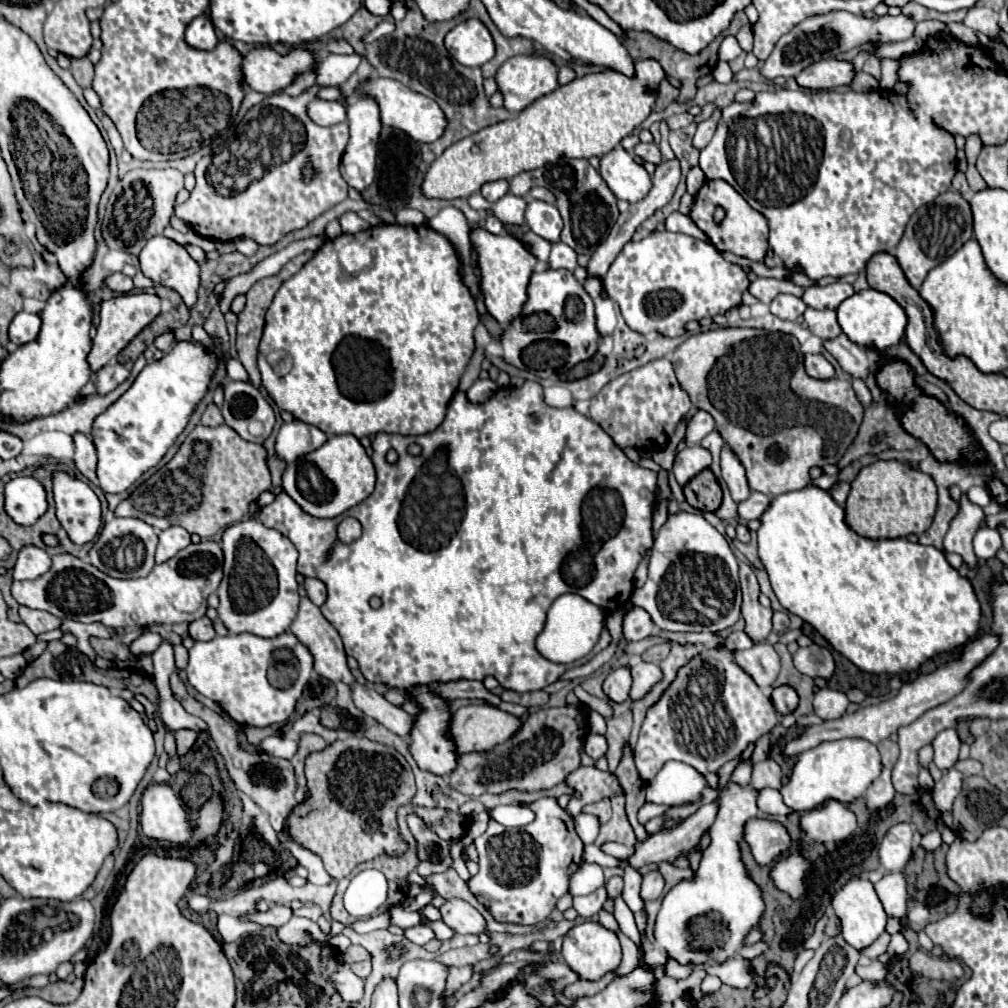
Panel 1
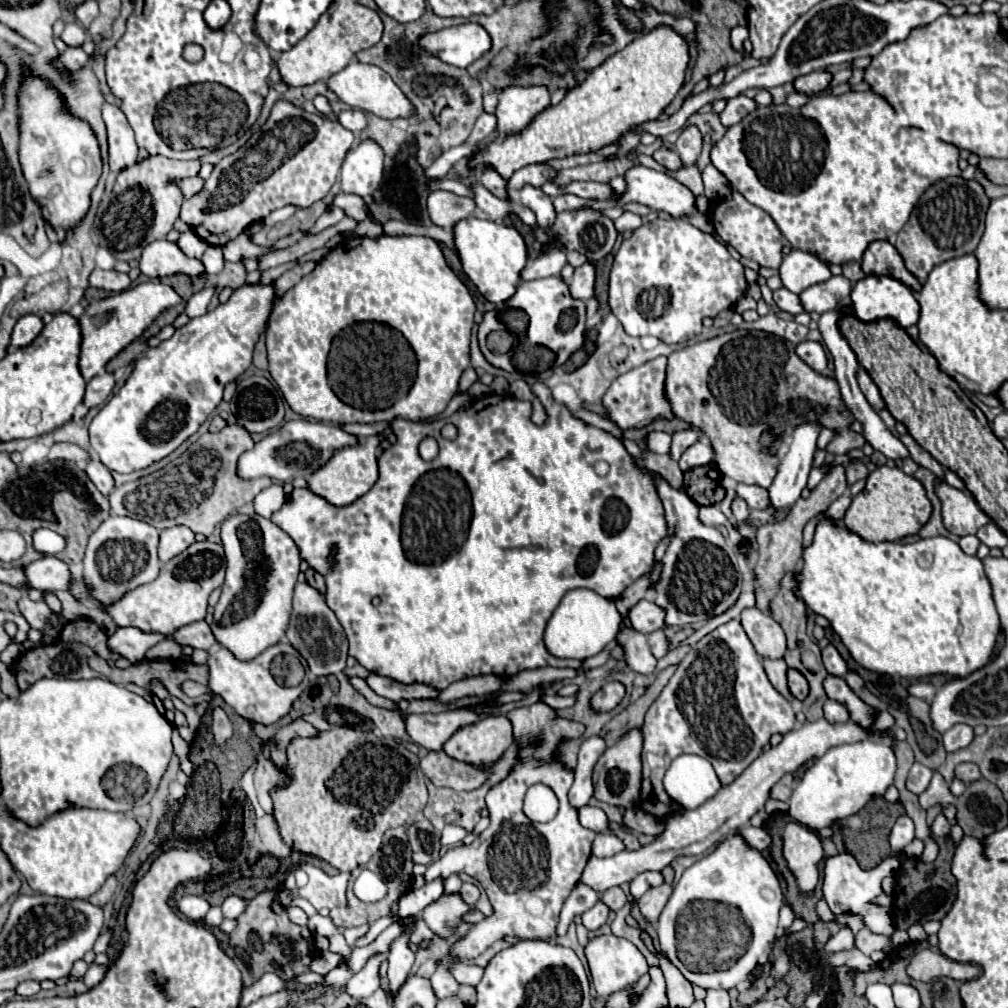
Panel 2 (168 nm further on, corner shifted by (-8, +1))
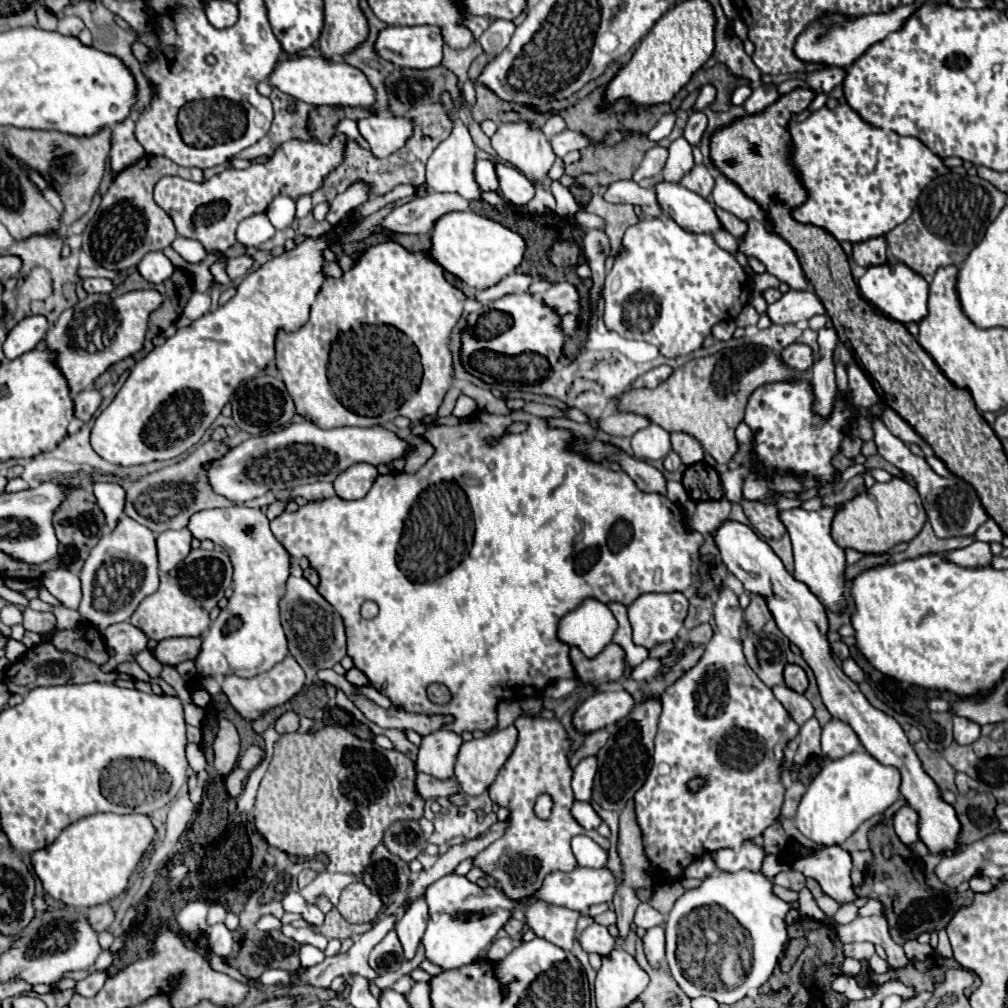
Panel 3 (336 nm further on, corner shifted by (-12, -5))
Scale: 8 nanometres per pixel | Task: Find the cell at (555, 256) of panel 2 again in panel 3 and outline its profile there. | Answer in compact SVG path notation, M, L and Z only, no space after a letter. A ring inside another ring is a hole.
M508 274L506 278L502 278L498 284L490 286L490 288L484 288L484 290L476 290L472 296L468 296L470 300L476 300L476 302L488 302L488 300L496 300L496 298L502 298L506 294L520 294L520 292L526 292L528 284L532 282L532 276L526 276L526 274Z

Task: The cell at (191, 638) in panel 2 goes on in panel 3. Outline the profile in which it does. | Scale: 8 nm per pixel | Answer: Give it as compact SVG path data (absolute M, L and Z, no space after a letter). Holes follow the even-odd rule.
M168 638L156 644L154 658L164 666L176 666L184 660L194 660L200 652L200 638Z

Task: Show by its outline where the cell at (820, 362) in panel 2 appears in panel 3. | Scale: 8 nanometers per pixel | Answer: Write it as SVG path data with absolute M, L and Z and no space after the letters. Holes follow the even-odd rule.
M794 342L790 346L786 346L782 352L780 352L780 360L794 372L808 372L812 368L812 350L806 346L806 344L800 344L800 342Z

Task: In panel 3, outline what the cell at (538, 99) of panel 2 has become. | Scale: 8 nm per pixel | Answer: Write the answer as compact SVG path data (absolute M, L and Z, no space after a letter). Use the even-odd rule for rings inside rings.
M526 122L500 124L492 136L492 146L500 160L516 166L534 186L540 186L552 168L556 154L540 130L530 130Z

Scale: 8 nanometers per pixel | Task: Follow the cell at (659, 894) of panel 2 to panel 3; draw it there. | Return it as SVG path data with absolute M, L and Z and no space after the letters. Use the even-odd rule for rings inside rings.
M640 904L638 908L636 908L636 916L634 916L634 924L638 926L638 928L654 928L654 926L658 926L658 924L664 924L664 916L658 912L658 910L654 910L650 904Z

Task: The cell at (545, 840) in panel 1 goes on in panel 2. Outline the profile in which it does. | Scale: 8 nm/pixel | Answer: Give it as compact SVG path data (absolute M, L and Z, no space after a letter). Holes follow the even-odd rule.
M544 702L514 708L506 716L514 726L514 738L516 744L520 746L522 762L514 768L514 772L504 782L500 782L496 788L488 792L486 804L490 810L490 826L470 846L462 844L448 850L436 864L430 864L424 874L426 884L438 878L448 880L448 876L456 872L468 874L486 890L494 910L492 916L472 926L468 934L460 936L456 942L450 944L448 954L440 960L440 968L430 978L438 998L454 996L458 990L458 982L452 976L452 968L458 962L476 958L492 942L504 936L520 936L530 940L554 936L562 904L570 896L572 888L578 884L588 864L592 842L596 836L592 830L584 828L578 822L578 810L572 808L568 802L568 790L572 786L574 772L564 770L552 758L556 744L564 736L570 738L582 736L584 726L578 722L556 718L554 710ZM536 738L540 738L540 742L536 742L534 746L532 740ZM534 784L548 786L560 802L560 810L556 818L546 824L530 822L522 812L524 794Z

